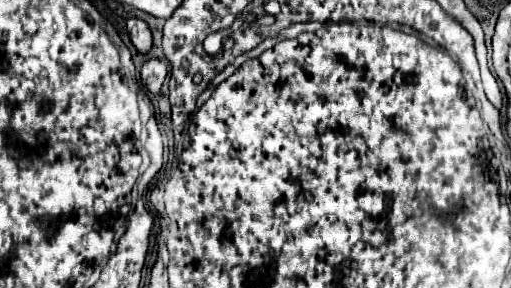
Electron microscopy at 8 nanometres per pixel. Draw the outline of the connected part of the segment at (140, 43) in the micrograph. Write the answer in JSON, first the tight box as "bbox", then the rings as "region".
{"bbox":[127,19,151,53],"region":[[[127,19],[127,31],[129,31],[129,37],[131,37],[131,43],[135,45],[135,49],[139,49],[141,53],[149,53],[151,49],[151,31],[149,31],[149,25],[141,19]]]}

